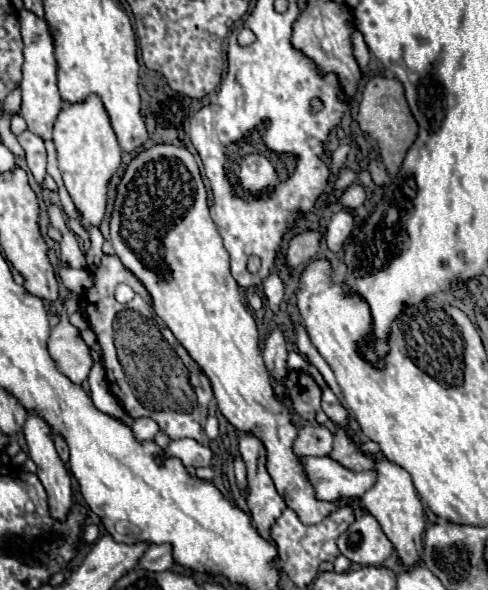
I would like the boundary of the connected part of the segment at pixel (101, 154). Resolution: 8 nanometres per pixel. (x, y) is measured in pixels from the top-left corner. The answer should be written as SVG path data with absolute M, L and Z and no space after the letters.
M88 96L82 102L62 102L52 134L58 168L66 190L82 214L82 226L100 226L106 212L108 180L122 166L122 150L102 100L98 96Z

